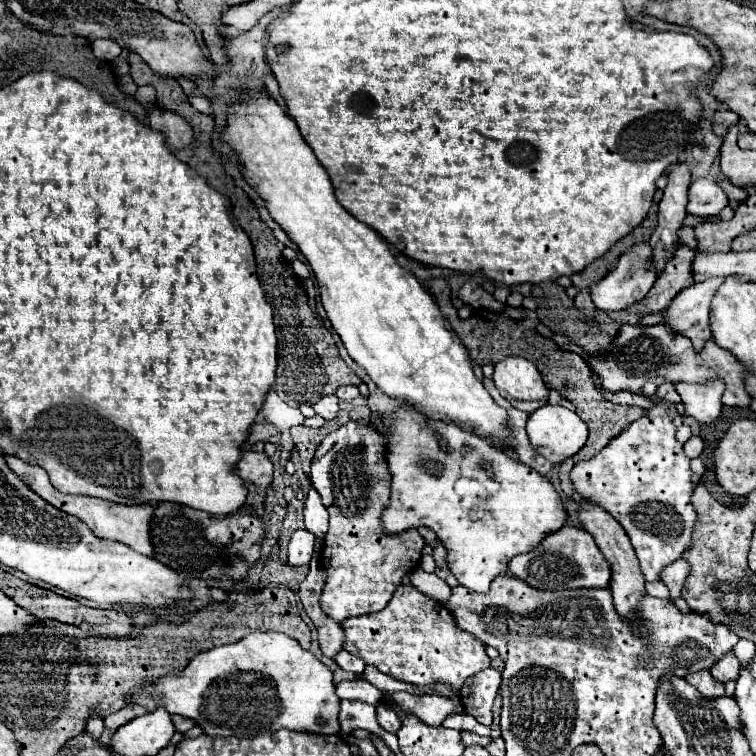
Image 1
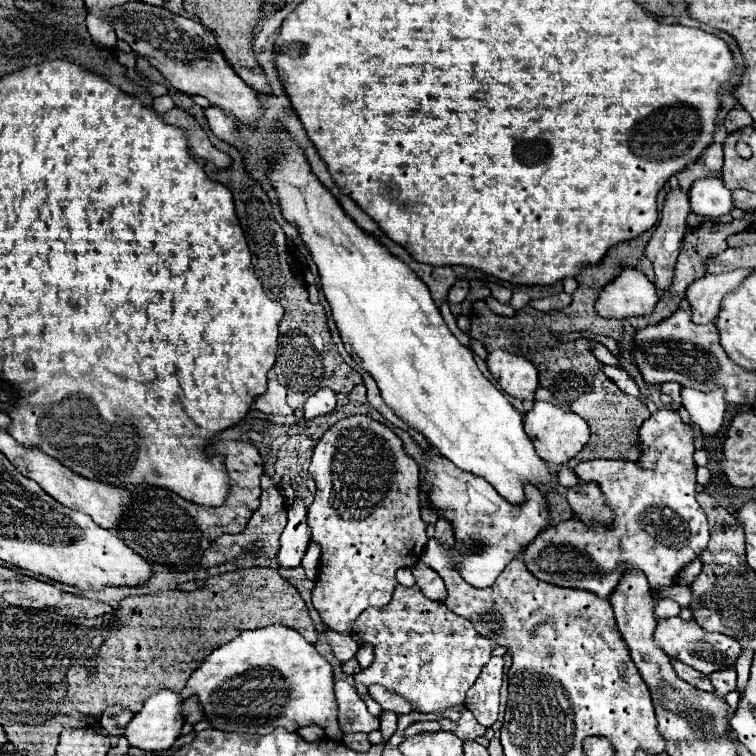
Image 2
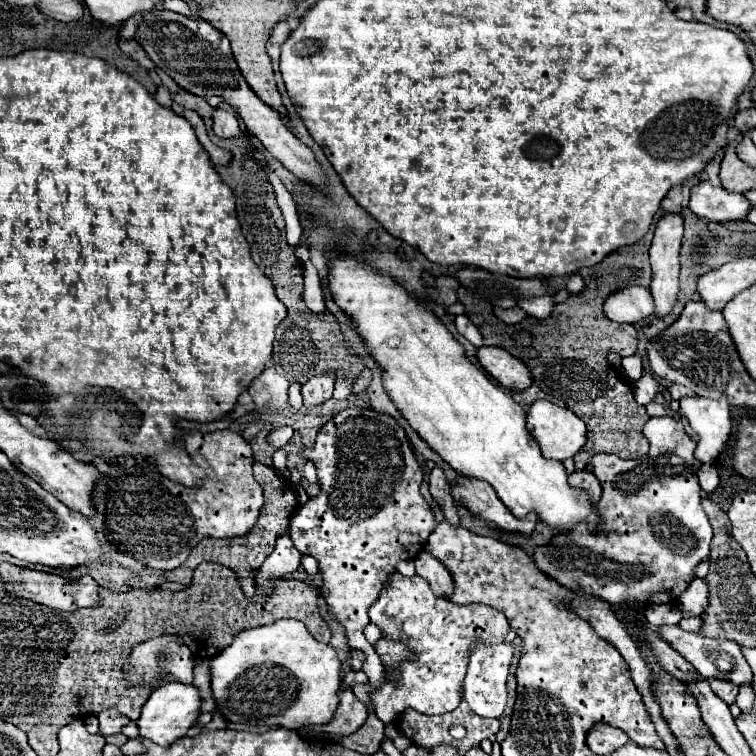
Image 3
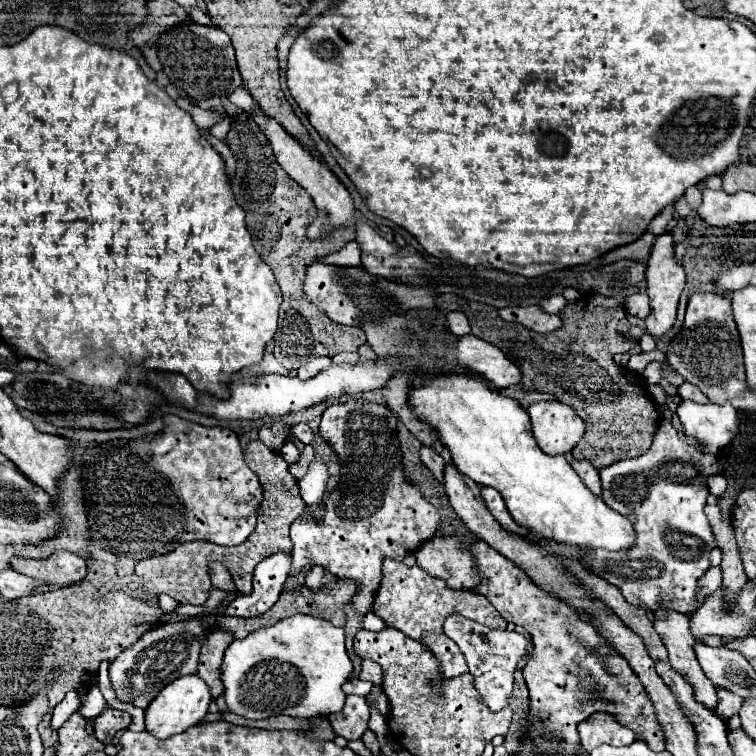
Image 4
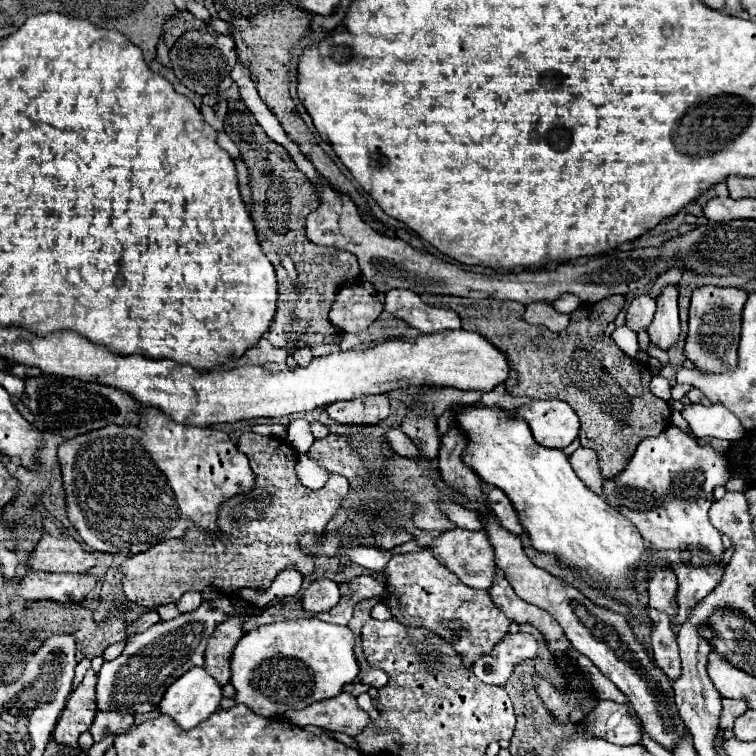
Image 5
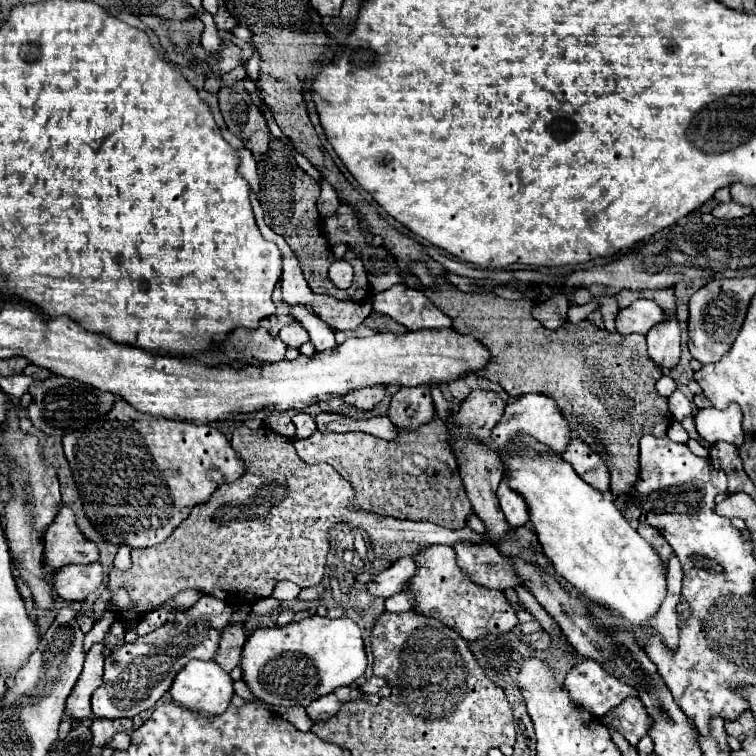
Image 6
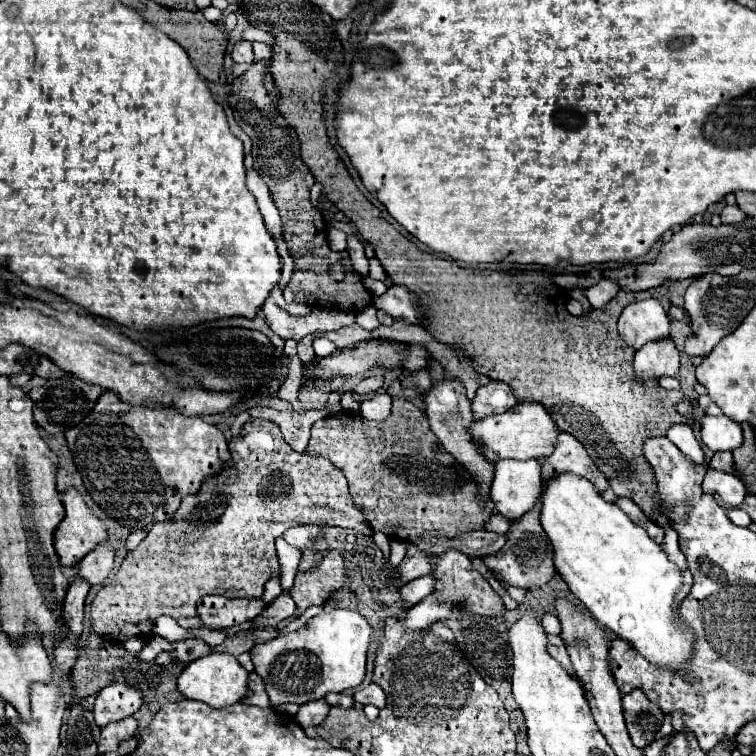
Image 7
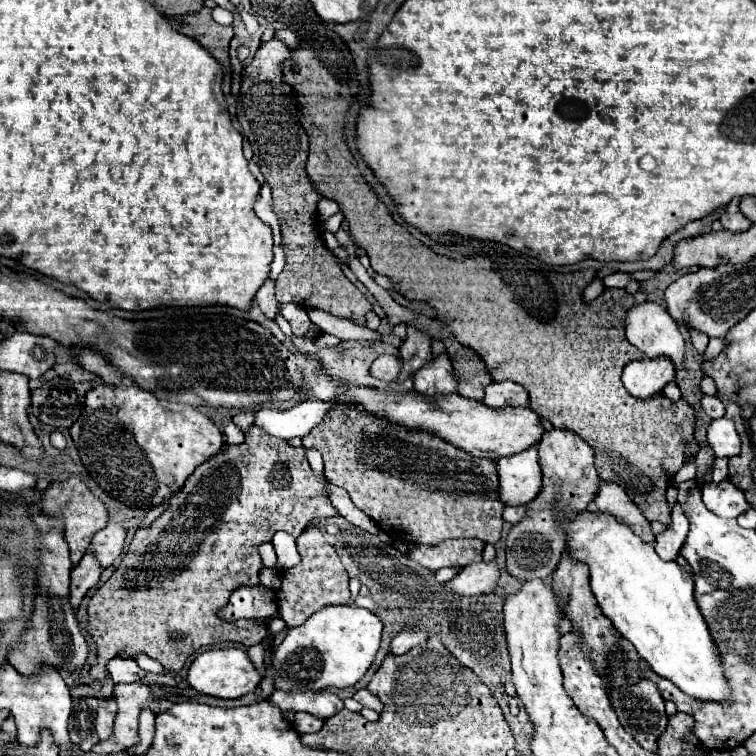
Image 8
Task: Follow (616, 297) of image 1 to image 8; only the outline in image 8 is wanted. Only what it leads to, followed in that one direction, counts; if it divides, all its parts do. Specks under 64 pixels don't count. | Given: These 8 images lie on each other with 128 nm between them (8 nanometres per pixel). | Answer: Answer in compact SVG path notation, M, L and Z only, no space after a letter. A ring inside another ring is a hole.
M644 302L626 312L626 338L648 358L666 356L676 368L684 362L684 338L668 314L668 310L654 302Z

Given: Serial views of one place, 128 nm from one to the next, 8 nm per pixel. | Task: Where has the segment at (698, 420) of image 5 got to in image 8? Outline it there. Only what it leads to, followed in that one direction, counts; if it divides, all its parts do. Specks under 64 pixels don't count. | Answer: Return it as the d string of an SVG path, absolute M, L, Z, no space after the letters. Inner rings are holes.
M728 418L712 420L706 430L706 440L712 446L716 456L736 456L740 454L740 436L734 428L734 422Z

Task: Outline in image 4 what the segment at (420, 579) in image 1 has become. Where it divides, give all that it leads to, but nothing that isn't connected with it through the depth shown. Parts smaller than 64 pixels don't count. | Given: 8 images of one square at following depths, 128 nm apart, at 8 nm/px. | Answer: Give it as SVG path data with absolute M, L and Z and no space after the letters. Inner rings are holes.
M474 534L452 538L430 538L416 550L416 564L430 576L442 578L448 588L470 590L480 582L478 570L472 564L472 552L468 548Z

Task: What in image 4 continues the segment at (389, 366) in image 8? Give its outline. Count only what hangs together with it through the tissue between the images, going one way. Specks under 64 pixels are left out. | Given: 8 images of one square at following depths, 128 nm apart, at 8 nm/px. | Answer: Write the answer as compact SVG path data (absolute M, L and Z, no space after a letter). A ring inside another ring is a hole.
M356 400L356 402L334 404L326 408L320 422L320 436L324 438L326 444L332 446L334 454L338 456L342 464L340 482L338 482L338 488L334 488L328 494L326 502L308 506L308 516L300 516L300 520L296 520L296 524L292 524L290 528L290 538L294 544L292 576L298 574L300 568L306 564L308 566L320 564L332 576L340 580L352 580L358 586L358 592L350 604L360 616L372 612L374 596L382 580L382 562L386 558L392 558L398 562L404 560L408 552L414 552L424 540L430 540L434 536L442 520L436 506L426 502L420 488L414 486L406 478L406 472L402 466L402 450L396 438L398 432L392 432L392 444L384 444L384 428L392 428L392 424L398 424L398 420L394 412L384 404Z

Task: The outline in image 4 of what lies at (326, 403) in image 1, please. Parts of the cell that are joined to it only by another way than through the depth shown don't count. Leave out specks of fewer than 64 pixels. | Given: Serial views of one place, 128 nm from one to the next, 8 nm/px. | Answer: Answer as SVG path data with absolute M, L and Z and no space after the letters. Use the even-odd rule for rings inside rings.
M308 358L298 370L298 378L310 380L312 376L316 376L316 372L322 372L324 368L328 368L328 364L332 364L330 358Z

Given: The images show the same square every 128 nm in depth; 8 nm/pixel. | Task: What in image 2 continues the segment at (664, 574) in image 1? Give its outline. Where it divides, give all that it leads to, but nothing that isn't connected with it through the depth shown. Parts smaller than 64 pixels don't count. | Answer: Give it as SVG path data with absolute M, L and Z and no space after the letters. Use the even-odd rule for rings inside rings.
M696 558L692 564L686 564L676 578L676 584L692 584L702 570L702 562ZM658 600L658 602L656 602L654 614L656 614L658 620L660 620L660 618L666 618L666 616L676 616L678 612L680 612L680 606L678 606L678 602L674 602L674 600Z

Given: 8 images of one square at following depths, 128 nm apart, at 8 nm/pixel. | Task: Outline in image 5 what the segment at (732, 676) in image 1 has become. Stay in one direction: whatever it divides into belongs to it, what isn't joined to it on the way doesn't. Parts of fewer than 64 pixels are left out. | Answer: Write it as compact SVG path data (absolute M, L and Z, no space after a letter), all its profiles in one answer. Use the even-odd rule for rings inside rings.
M722 698L722 712L720 712L720 730L728 730L734 726L734 720L746 712L744 700L728 700Z

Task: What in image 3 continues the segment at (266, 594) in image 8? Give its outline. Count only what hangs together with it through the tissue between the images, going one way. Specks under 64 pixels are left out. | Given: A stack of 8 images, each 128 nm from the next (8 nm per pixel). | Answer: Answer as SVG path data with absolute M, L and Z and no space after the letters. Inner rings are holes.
M288 528L288 532L284 532L284 536L280 536L274 552L260 566L260 574L258 574L260 586L258 588L262 592L270 594L272 592L272 580L292 574L300 566L300 558L302 558L302 554L294 548L292 538L290 538L290 528ZM176 636L152 638L138 644L126 664L126 678L134 684L154 684L164 674L174 674L180 682L192 684L194 656L184 644L178 644Z

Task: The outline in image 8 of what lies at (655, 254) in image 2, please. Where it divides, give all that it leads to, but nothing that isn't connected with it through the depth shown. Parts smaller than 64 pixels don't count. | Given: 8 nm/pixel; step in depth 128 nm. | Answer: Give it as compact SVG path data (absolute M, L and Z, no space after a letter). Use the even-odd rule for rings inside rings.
M664 356L634 360L626 364L622 374L622 382L626 390L634 398L642 398L642 400L662 392L662 388L672 380L674 380L674 364Z

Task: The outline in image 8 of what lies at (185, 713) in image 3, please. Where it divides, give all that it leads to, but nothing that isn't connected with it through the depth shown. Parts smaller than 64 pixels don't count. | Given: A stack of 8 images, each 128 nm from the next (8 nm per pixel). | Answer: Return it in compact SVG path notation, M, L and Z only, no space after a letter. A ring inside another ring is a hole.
M226 648L226 650L206 650L196 656L192 662L186 682L190 688L194 688L200 694L216 696L216 698L240 698L248 692L254 692L260 684L260 674L248 660L248 654L244 648Z

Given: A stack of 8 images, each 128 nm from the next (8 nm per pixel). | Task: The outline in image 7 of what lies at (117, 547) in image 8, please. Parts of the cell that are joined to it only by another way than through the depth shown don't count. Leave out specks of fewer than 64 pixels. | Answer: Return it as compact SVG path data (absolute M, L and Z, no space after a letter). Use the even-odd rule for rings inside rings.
M104 542L100 546L96 546L94 552L90 552L78 566L76 566L76 574L80 578L84 578L88 584L96 586L102 584L108 574L112 572L114 566L114 552L110 550L110 544Z

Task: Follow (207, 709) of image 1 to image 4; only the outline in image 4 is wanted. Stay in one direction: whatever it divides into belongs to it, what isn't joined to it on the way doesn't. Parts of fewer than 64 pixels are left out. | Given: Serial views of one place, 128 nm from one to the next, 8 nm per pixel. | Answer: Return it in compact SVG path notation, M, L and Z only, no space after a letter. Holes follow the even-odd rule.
M296 614L276 622L274 626L260 628L242 640L234 640L226 648L220 678L224 680L224 700L228 704L228 710L238 716L252 720L270 718L278 714L286 714L292 718L314 718L340 712L346 700L342 684L350 678L350 672L352 662L344 648L344 630L336 628L328 620Z

